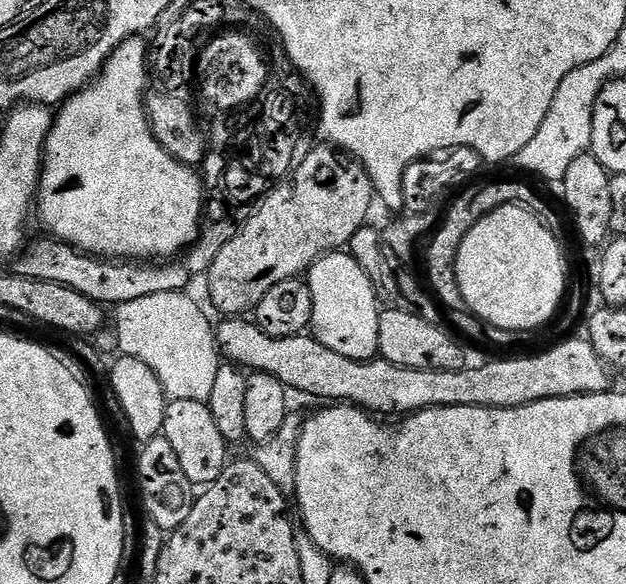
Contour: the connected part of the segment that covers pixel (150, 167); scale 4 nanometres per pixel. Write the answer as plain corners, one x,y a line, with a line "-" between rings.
144,37
128,38
105,62
105,67
97,73
96,78
84,86
83,89
65,99
63,105
56,111
53,127
45,141
45,152
41,163
41,183
37,185
35,199
35,214
41,217
48,233
58,242
67,242
70,246
81,251
82,254
91,254
95,258
110,260
168,260
176,258
186,247
191,246
197,239
203,221
203,207
207,201
206,191
203,189
202,177
192,166
185,166
175,160
159,140
155,140
152,128
145,115
145,87
151,77
151,71
145,67
147,62
147,44

